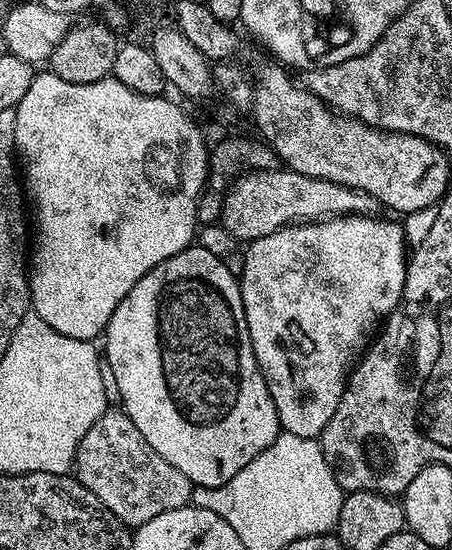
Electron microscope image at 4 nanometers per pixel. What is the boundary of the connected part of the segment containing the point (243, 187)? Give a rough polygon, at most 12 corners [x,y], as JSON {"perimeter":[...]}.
{"perimeter":[[286,167],[231,182],[221,224],[250,243],[285,225],[378,214],[360,189]]}

